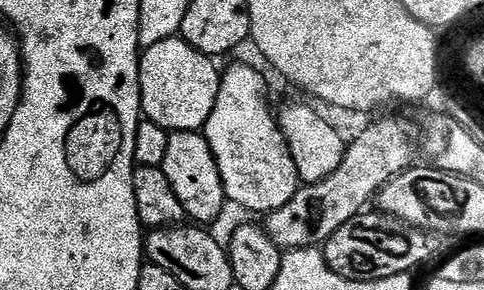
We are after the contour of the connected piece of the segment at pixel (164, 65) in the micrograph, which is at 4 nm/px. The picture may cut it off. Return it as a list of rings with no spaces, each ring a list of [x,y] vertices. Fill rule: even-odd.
[[[179,35],[163,39],[163,43],[155,43],[144,50],[141,54],[141,112],[144,120],[153,121],[159,127],[174,133],[196,133],[204,130],[219,95],[222,70],[217,69],[217,65],[214,58],[191,47]]]

